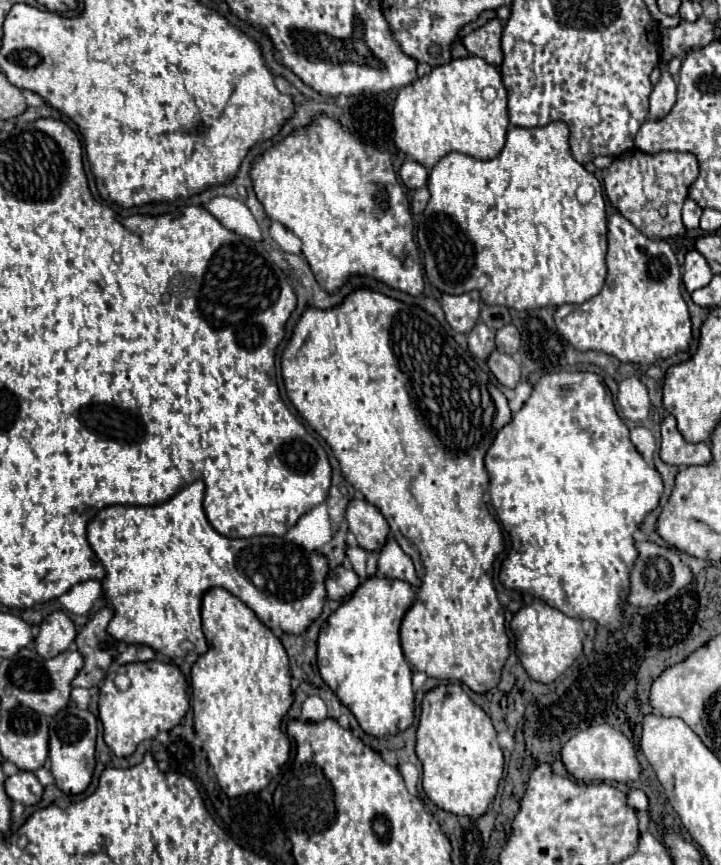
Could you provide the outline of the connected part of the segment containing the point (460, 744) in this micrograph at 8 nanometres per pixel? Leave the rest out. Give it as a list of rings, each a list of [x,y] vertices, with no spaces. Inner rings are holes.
[[[439,684],[423,696],[415,754],[423,764],[423,790],[439,808],[465,816],[481,816],[487,812],[503,776],[503,752],[497,744],[497,732],[491,718],[469,698],[461,684]]]

